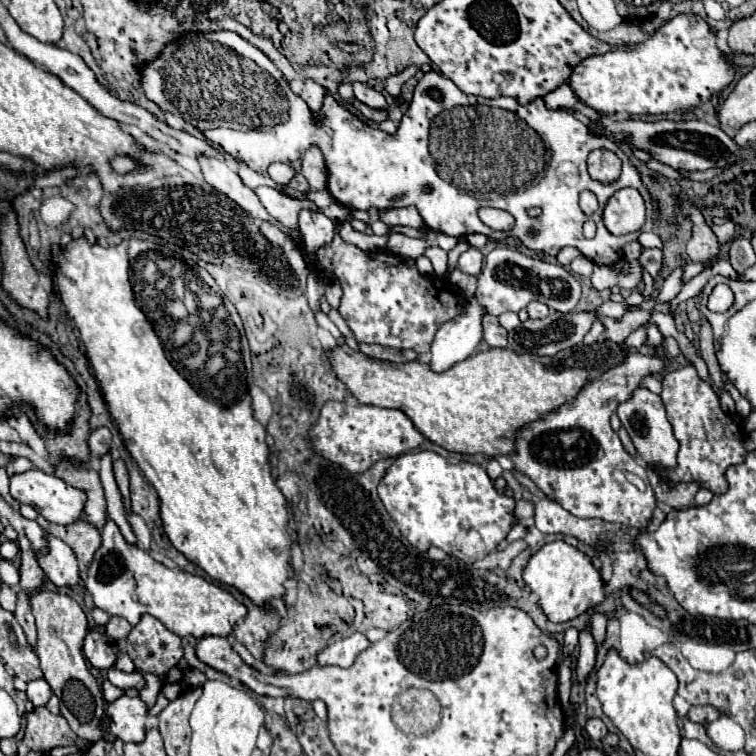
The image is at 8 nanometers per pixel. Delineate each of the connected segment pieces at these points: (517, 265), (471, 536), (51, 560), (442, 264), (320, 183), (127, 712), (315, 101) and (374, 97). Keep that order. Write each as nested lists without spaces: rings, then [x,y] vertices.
[[[497,247],[485,257],[485,267],[479,275],[479,285],[475,297],[481,301],[489,315],[501,315],[505,311],[521,311],[531,301],[541,301],[551,305],[551,309],[569,313],[577,307],[581,297],[579,281],[559,263],[547,263],[541,259],[527,257],[517,249]]]
[[[415,451],[397,457],[379,481],[377,491],[401,535],[413,547],[419,551],[439,547],[465,563],[473,563],[495,551],[519,521],[513,515],[515,499],[499,495],[479,463],[451,463],[433,451]]]
[[[45,533],[45,541],[47,541],[47,553],[35,553],[37,565],[57,587],[77,585],[79,583],[77,557],[73,557],[69,545],[65,545],[59,537],[49,533]]]
[[[433,245],[433,247],[427,247],[423,255],[431,259],[431,263],[435,267],[435,275],[445,275],[447,273],[447,251]]]
[[[311,147],[303,157],[301,157],[301,173],[309,181],[309,187],[313,189],[325,189],[325,163],[321,157],[321,151],[317,147]]]
[[[119,697],[107,707],[105,729],[123,743],[141,743],[145,739],[147,707],[139,697]]]
[[[305,79],[301,97],[305,97],[305,101],[309,101],[309,107],[311,107],[313,111],[317,111],[317,105],[321,105],[321,97],[323,97],[323,95],[325,95],[325,89],[323,89],[319,83],[315,83],[315,81],[311,81],[311,79]]]
[[[353,83],[353,93],[355,93],[355,97],[361,101],[361,103],[365,103],[365,105],[369,105],[369,107],[373,107],[373,109],[387,109],[387,101],[385,101],[385,97],[379,93],[379,91],[375,91],[373,87],[369,87],[369,85],[365,85],[365,83]]]

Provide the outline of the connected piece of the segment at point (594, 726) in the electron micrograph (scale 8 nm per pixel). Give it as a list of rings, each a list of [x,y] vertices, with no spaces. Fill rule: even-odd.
[[[589,719],[587,725],[585,725],[585,729],[587,729],[589,737],[595,739],[595,741],[601,741],[607,735],[607,725],[601,719]]]

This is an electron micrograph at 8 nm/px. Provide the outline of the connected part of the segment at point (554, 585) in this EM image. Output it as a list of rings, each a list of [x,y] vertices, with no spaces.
[[[565,541],[547,543],[539,551],[535,551],[527,567],[523,569],[523,581],[539,597],[543,613],[553,623],[569,621],[585,613],[589,607],[597,607],[605,601],[605,585],[599,577],[599,569],[591,565],[587,555],[567,545]]]

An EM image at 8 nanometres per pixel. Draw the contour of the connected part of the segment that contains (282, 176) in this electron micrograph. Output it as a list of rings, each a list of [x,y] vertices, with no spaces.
[[[271,163],[269,165],[269,177],[275,181],[275,183],[281,183],[281,185],[287,185],[291,179],[293,179],[295,171],[291,169],[291,165],[287,163]]]

